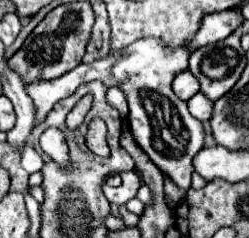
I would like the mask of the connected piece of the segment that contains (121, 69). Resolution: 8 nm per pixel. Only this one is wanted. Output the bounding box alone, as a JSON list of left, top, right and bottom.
[24,38,204,190]

